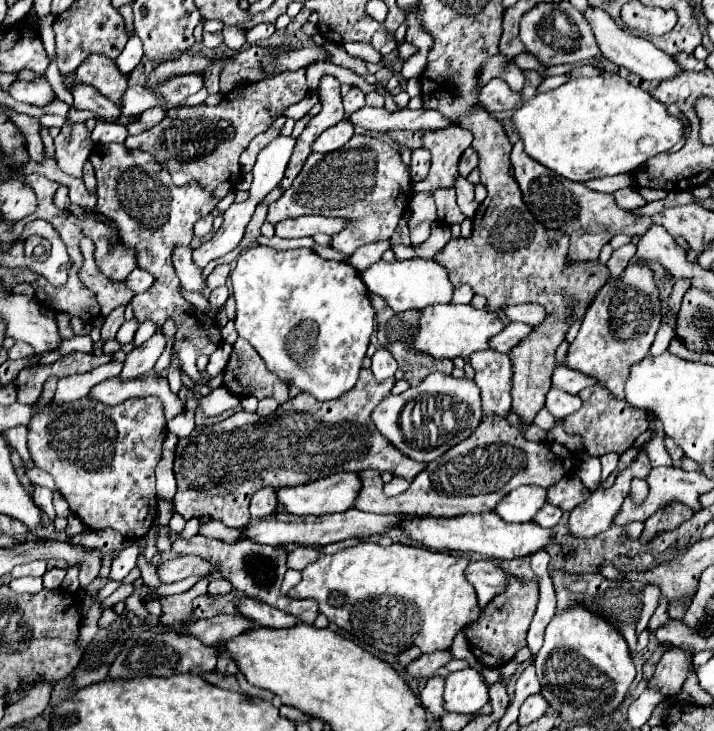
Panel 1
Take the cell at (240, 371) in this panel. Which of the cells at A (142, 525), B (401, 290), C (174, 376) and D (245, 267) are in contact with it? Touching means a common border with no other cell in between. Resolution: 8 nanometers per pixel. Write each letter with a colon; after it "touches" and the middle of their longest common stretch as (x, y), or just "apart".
A: apart
B: apart
C: apart
D: touches (264, 361)

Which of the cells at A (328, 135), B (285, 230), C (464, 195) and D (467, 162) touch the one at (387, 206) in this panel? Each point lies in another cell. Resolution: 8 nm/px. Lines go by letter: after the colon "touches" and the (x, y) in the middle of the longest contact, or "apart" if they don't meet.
A: touches (337, 148)
B: touches (321, 215)
C: apart
D: apart

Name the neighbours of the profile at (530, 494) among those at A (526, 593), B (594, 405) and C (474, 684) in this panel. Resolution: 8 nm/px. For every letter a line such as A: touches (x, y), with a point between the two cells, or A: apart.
A: apart
B: apart
C: apart

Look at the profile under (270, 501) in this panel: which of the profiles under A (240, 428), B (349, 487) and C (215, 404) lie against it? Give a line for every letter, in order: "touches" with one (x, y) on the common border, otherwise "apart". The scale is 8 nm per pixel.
A: touches (254, 493)
B: touches (277, 498)
C: apart

